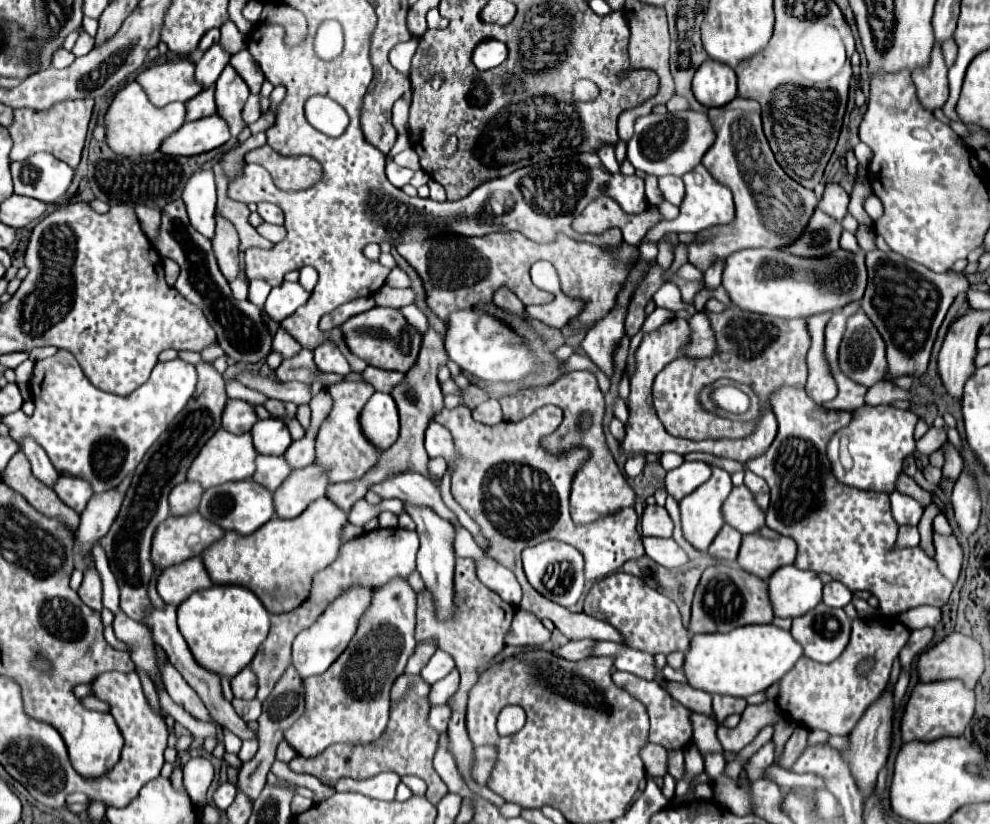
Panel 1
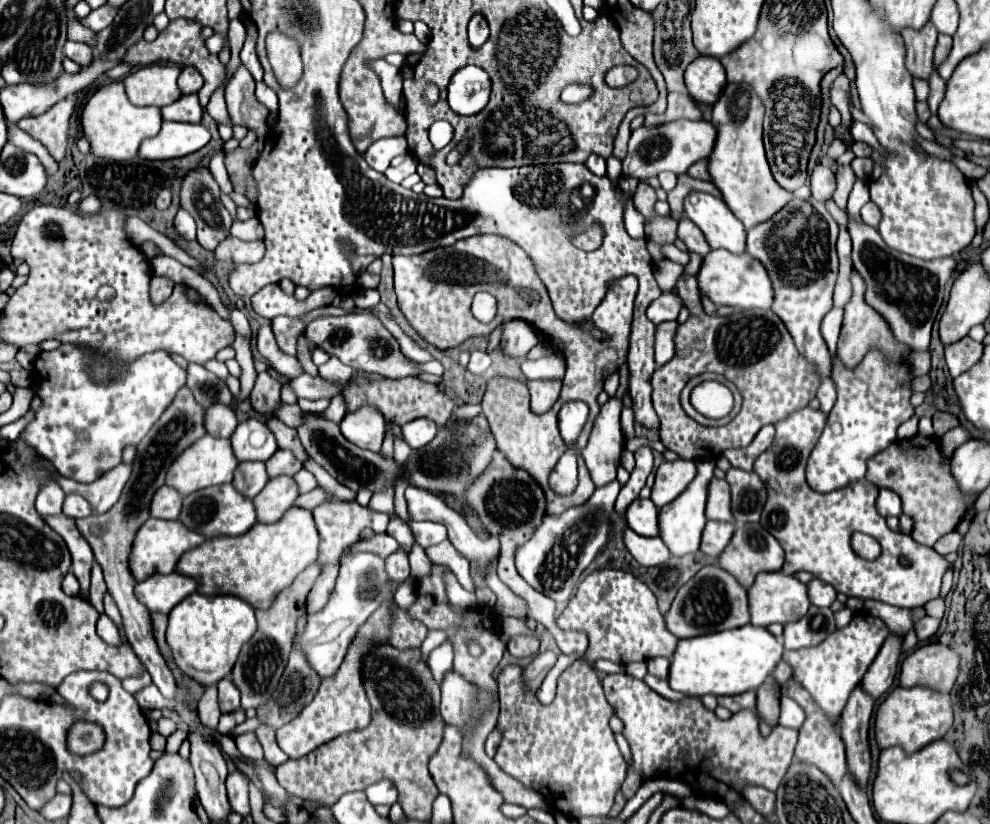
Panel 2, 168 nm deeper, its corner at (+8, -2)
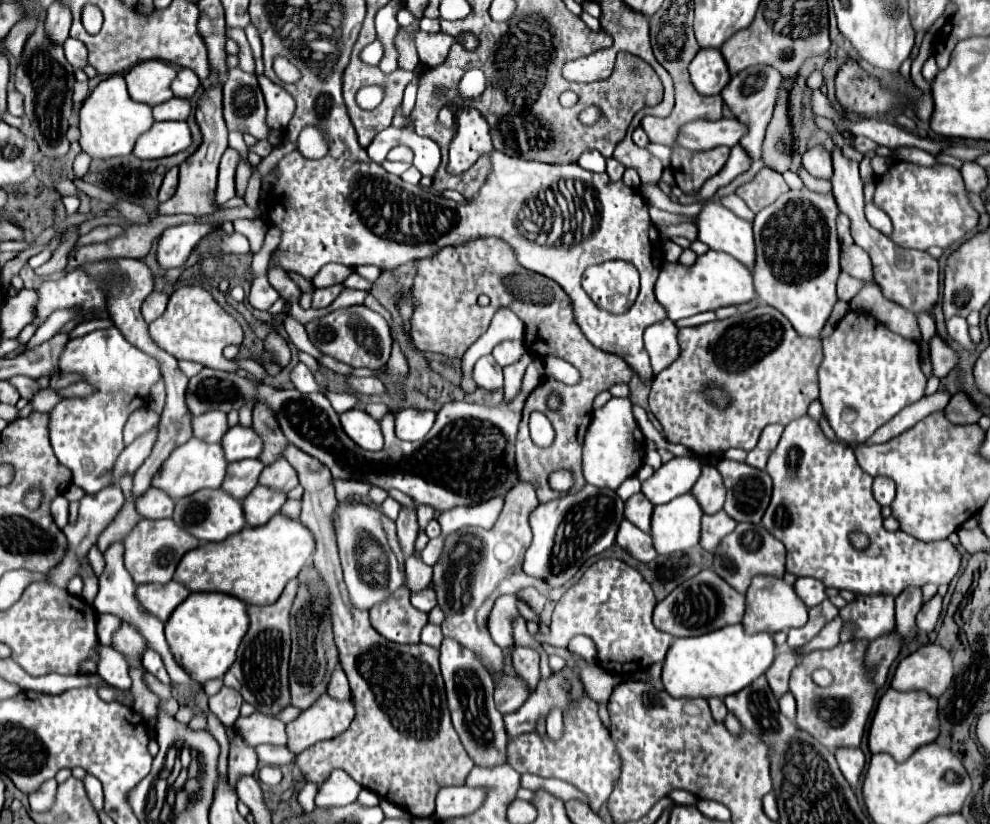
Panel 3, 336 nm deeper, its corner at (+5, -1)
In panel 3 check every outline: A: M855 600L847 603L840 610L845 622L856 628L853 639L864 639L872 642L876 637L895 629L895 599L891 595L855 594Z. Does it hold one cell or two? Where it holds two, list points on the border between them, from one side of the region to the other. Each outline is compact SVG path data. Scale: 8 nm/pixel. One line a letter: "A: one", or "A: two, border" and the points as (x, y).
A: one

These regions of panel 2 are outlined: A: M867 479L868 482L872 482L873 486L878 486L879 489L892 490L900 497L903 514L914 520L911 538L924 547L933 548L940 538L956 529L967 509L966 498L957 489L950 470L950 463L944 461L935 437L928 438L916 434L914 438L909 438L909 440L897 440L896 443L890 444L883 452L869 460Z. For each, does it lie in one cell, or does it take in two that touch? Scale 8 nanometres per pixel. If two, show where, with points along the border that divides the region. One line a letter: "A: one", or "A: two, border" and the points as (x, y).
A: one

